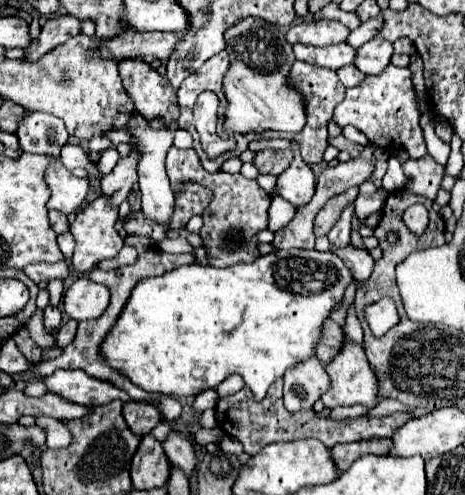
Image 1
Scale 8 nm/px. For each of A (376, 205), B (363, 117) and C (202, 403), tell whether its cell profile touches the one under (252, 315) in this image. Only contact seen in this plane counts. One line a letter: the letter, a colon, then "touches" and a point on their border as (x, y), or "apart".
A: apart
B: apart
C: touches (205, 389)

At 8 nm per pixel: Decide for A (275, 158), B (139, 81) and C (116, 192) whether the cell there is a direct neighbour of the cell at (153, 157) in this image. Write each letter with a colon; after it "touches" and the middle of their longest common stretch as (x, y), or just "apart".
A: apart
B: touches (141, 114)
C: touches (136, 163)

